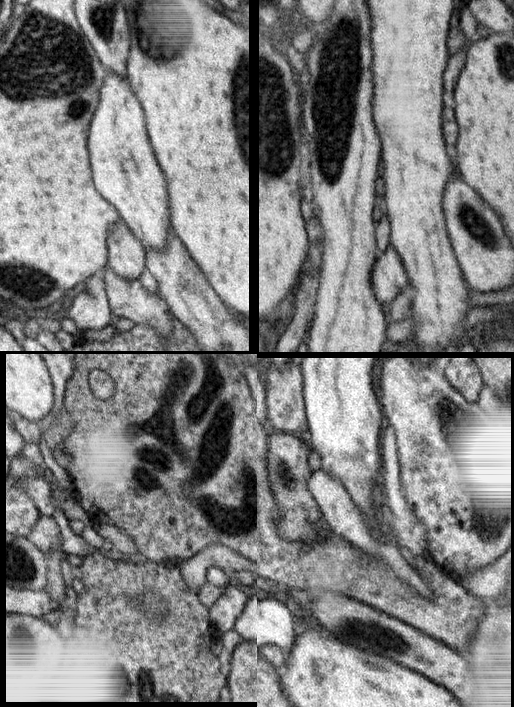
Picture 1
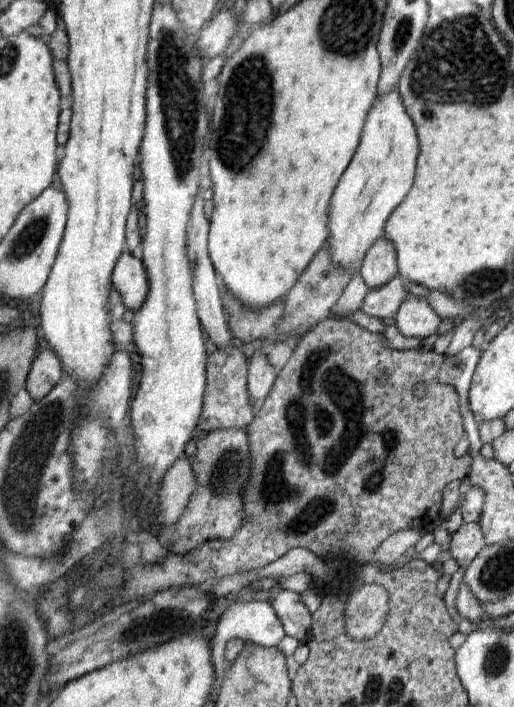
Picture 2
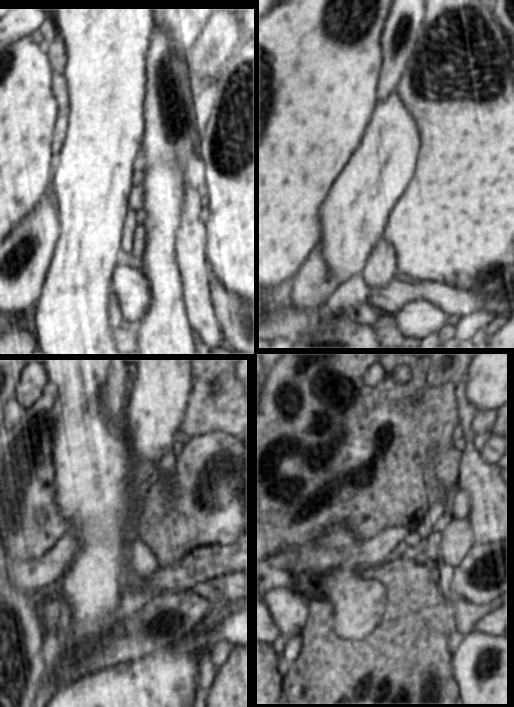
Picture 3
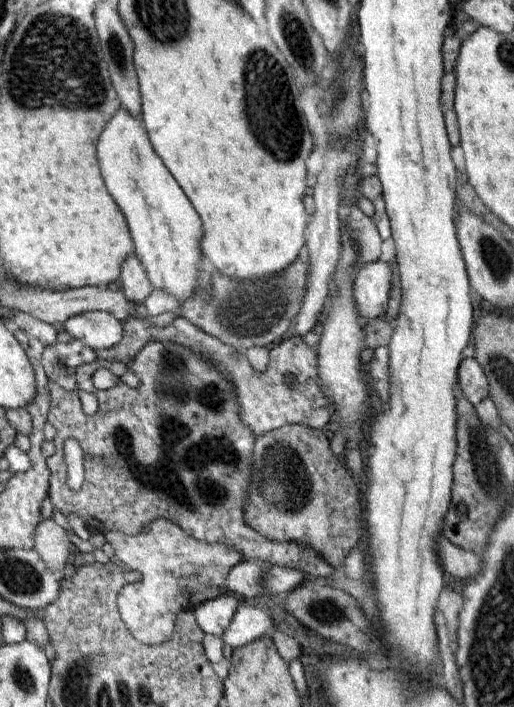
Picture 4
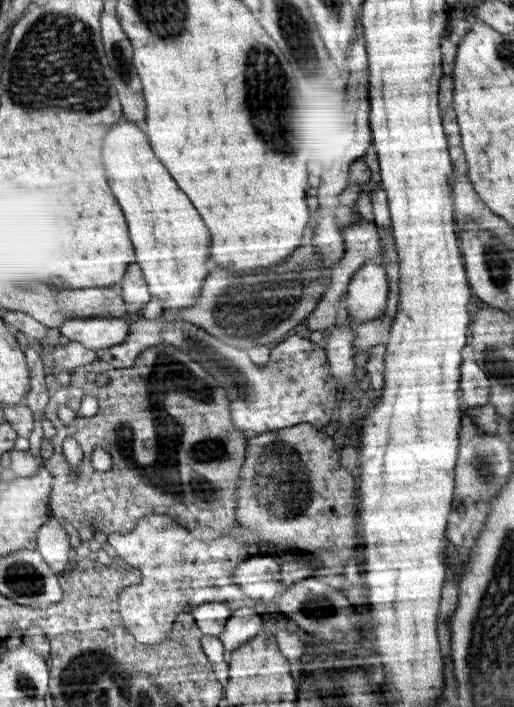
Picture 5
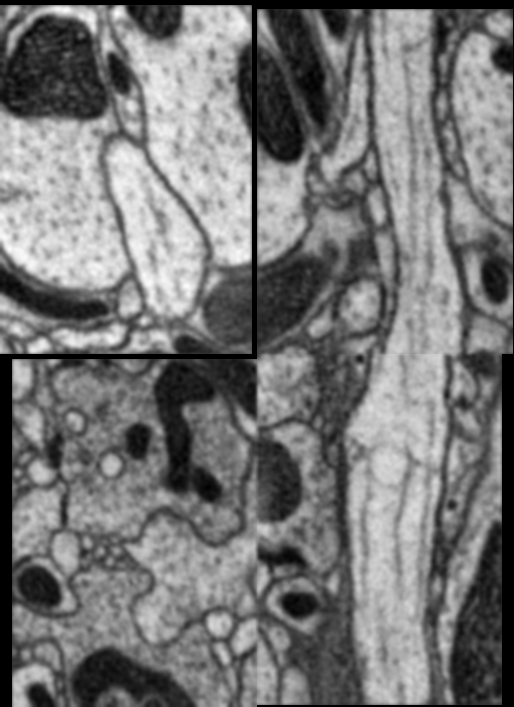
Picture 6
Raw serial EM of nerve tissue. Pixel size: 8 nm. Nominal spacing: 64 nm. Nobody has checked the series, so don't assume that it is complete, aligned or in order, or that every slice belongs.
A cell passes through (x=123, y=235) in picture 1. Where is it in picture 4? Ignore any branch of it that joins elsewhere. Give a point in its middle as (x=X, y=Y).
(x=136, y=287)

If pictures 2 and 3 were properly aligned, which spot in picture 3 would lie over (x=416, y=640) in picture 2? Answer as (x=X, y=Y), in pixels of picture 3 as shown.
(x=408, y=637)

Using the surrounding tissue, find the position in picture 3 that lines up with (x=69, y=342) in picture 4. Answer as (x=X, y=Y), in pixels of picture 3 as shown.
(x=445, y=336)

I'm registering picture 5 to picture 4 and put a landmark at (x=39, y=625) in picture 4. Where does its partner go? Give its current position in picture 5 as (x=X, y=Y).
(x=39, y=625)

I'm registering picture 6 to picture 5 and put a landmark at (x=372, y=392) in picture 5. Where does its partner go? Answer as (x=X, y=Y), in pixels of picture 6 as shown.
(x=360, y=389)

